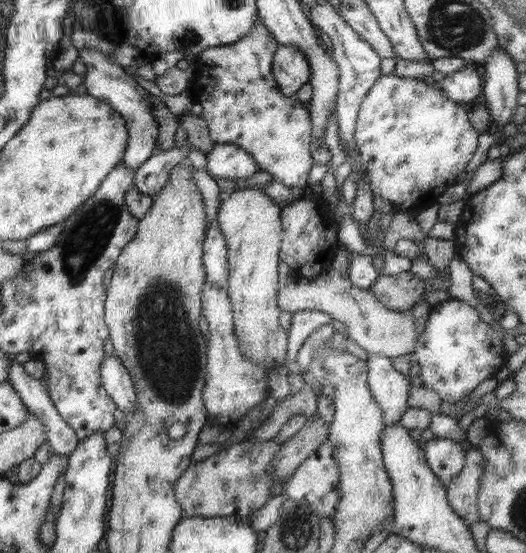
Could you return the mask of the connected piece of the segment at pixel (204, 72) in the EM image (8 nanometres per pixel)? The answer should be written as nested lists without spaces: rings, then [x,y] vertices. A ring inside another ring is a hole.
[[[258,20],[255,23],[255,26],[253,26],[253,31],[251,31],[247,37],[243,37],[231,45],[202,50],[197,55],[197,60],[192,63],[192,70],[194,70],[193,81],[190,83],[187,91],[193,98],[194,102],[201,104],[203,110],[200,117],[207,123],[208,131],[213,142],[216,142],[216,144],[229,143],[246,150],[255,159],[255,162],[257,162],[261,171],[268,172],[273,179],[280,181],[287,186],[287,188],[300,193],[303,188],[308,186],[307,175],[309,175],[309,170],[311,170],[312,164],[314,163],[314,160],[311,157],[312,124],[308,109],[303,107],[303,103],[298,99],[298,96],[296,94],[293,96],[285,96],[282,92],[280,92],[280,87],[276,84],[275,77],[272,73],[272,60],[275,51],[277,50],[277,46],[278,43],[275,41],[275,38],[273,38],[273,35],[271,35],[271,32],[267,30],[261,20]]]

